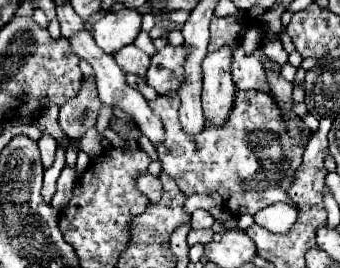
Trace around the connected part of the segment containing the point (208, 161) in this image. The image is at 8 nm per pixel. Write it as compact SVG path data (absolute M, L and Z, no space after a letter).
M237 90L237 94L235 94L235 106L233 106L233 110L231 110L231 116L225 120L225 126L223 126L223 128L205 126L205 130L203 130L201 134L197 134L197 136L189 136L189 134L185 134L185 132L181 130L181 124L179 124L179 118L177 118L177 94L157 96L155 102L153 102L153 100L149 102L149 106L151 106L151 110L155 108L153 112L163 120L163 126L165 126L165 132L167 132L165 142L159 144L159 146L155 146L157 152L159 152L161 164L163 164L163 172L175 178L175 182L177 182L177 186L179 186L179 190L181 190L183 194L193 196L193 194L213 194L213 192L219 192L219 194L223 196L223 202L231 206L231 214L233 214L233 216L241 216L243 212L245 212L245 214L257 214L259 210L263 210L263 208L267 208L267 206L271 206L271 204L277 204L277 202L291 204L291 198L289 198L289 194L287 194L287 186L291 186L291 182L293 182L293 178L295 178L295 170L303 164L303 150L305 150L307 142L303 142L303 146L291 146L291 136L287 134L287 126L283 126L283 110L279 110L279 106L275 106L275 100L273 100L269 94L259 92L259 90Z

